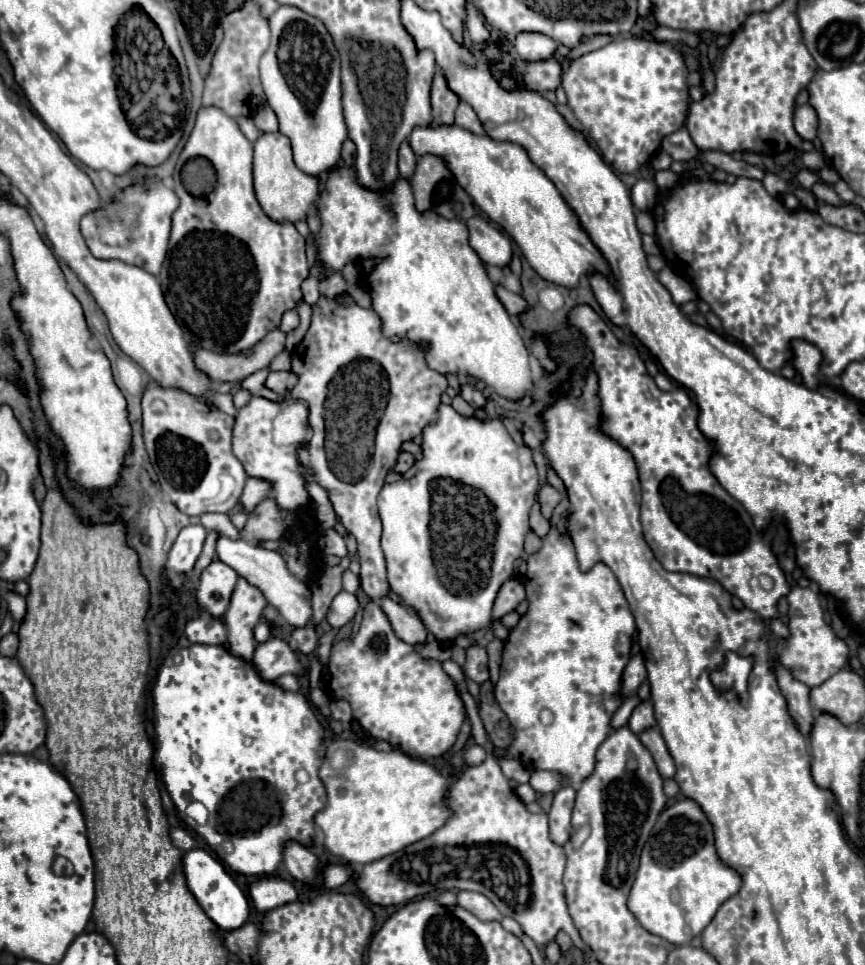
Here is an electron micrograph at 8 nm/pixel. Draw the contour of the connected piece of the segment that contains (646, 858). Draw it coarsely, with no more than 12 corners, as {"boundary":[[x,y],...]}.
{"boundary":[[686,798],[652,828],[628,896],[680,946],[740,890]]}

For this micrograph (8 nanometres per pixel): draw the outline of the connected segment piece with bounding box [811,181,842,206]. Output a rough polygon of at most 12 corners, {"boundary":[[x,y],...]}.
{"boundary":[[821,181],[811,192],[818,200],[832,206],[842,200],[836,196],[834,188]]}

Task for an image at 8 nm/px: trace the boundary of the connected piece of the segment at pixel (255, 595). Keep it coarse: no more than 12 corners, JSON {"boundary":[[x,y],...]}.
{"boundary":[[238,580],[224,614],[228,650],[250,660],[266,598]]}

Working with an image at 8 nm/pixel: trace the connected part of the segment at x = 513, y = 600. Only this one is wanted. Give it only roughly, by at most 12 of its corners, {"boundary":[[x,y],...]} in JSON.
{"boundary":[[510,578],[498,590],[492,618],[500,620],[524,600],[524,586]]}

